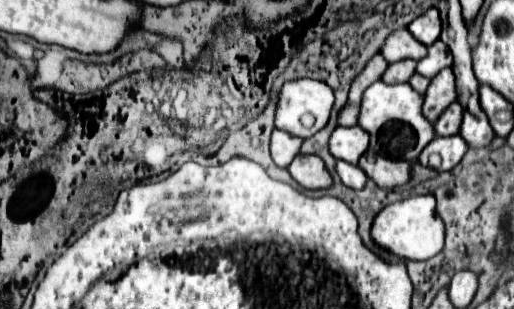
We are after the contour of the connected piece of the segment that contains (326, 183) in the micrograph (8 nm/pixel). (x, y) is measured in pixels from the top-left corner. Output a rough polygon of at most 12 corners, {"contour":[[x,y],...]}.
{"contour":[[298,155],[288,171],[304,189],[328,189],[318,155]]}

